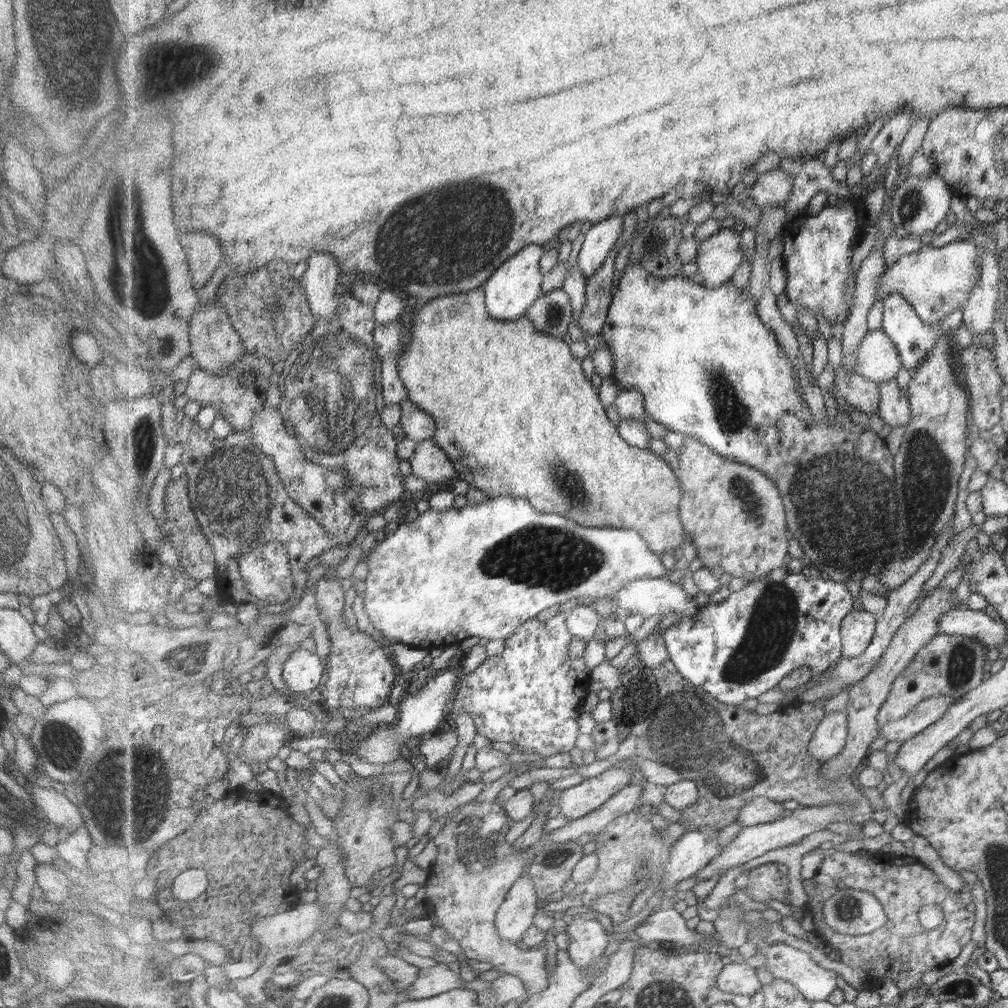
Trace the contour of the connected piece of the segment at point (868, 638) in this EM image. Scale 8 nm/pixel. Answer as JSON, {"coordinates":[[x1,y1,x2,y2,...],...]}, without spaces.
{"coordinates":[[855,608,842,622,842,645,845,658,859,658,871,644,876,633,877,614]]}

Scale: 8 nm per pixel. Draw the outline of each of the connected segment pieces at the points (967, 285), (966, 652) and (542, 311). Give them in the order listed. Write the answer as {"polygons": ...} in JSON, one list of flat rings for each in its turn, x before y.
{"polygons":[[[961,239,944,247,925,244,919,253,903,256,888,268,879,283,877,300,884,302,893,294,901,294,927,325,937,327,947,316,967,306,979,283,979,252,972,239]],[[939,633,933,637,933,640,929,644,922,648,912,663,904,670,904,673,894,682,888,699,881,707,878,714,879,727,884,724,890,724,890,722,897,722,902,718,905,718,913,709,916,708,920,702,927,700,928,698,938,697,939,695,952,696,954,698,954,704,961,700,965,694,975,690,985,678,985,659,987,656,988,647,979,641,979,639,969,638,963,635,952,635]],[[561,289,545,293,529,308,526,317,537,330,563,339,569,332,571,300]]]}

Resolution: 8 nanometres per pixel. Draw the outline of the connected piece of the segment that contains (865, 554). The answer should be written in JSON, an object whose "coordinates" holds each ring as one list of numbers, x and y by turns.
{"coordinates":[[641,263,627,265,623,269,617,288,613,293,608,320,601,336,613,351,616,366,614,378,627,391,631,392,632,388,636,388,635,390,639,390,643,394,646,400,645,409,649,416,670,428,671,431,681,432,685,437,707,443,724,457,762,470,777,483,784,498,791,536,799,542,812,567,827,573,831,579,840,583,850,580,860,582,869,574,880,574,882,568,888,563,893,548,895,548,895,542,897,542,895,536,898,517,895,455,887,448,884,438,880,438,875,431,863,430,860,425,853,423,847,410,841,410,838,413,838,406,835,408,834,425,827,423,826,412,823,414,825,421,822,424,817,423,815,416,811,414,809,406,804,401,804,396,801,400,797,389,793,387,795,386,793,383,795,377,792,360,782,351,783,347,777,343,775,333,759,319,757,303,751,299,751,286,747,287,745,291,739,291,735,284,729,281,719,288,707,288,704,284,693,282,691,278,685,278,683,275,663,279,643,269]]}

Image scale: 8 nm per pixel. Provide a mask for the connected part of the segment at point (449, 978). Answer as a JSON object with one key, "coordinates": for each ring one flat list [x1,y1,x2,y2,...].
{"coordinates":[[433,962,431,967,420,969,419,978,406,990,406,994,413,1000,431,998,453,989,463,989,466,983,473,986,455,974,449,964]]}

